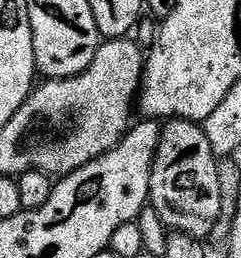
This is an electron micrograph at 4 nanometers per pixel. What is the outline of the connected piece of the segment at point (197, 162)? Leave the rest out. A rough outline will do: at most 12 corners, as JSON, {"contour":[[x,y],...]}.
{"contour":[[200,123],[162,127],[149,204],[202,242],[221,220],[219,158]]}

